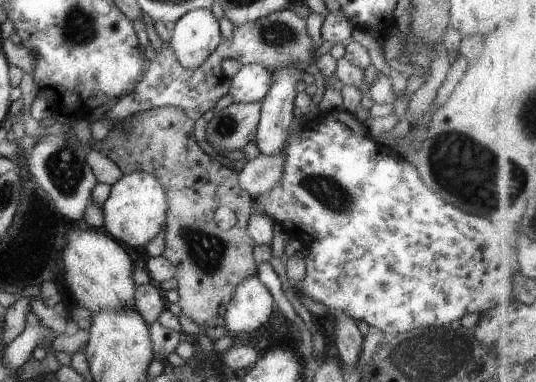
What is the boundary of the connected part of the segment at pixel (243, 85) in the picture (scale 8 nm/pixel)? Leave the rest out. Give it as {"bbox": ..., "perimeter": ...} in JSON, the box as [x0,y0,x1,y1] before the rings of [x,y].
{"bbox":[229,65,271,103],"perimeter":[[[241,65],[229,79],[229,94],[234,103],[251,103],[260,100],[271,85],[271,70],[264,65]]]}

